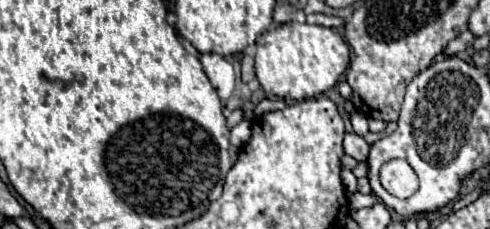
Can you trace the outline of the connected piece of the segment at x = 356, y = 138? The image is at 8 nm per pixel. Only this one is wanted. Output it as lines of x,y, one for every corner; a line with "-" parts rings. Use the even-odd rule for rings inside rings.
347,133
343,139
343,147
345,147
345,153
357,161
367,161
369,157
369,143
361,135

